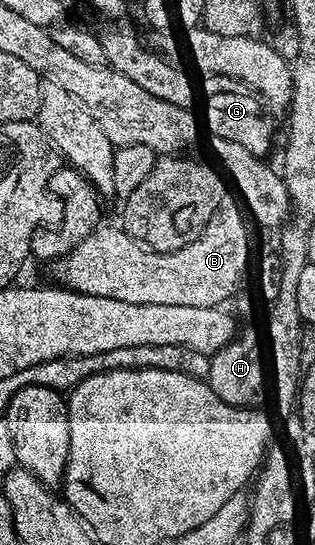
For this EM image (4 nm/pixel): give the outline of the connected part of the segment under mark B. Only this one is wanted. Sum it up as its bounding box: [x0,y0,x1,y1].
[57,198,250,307]

